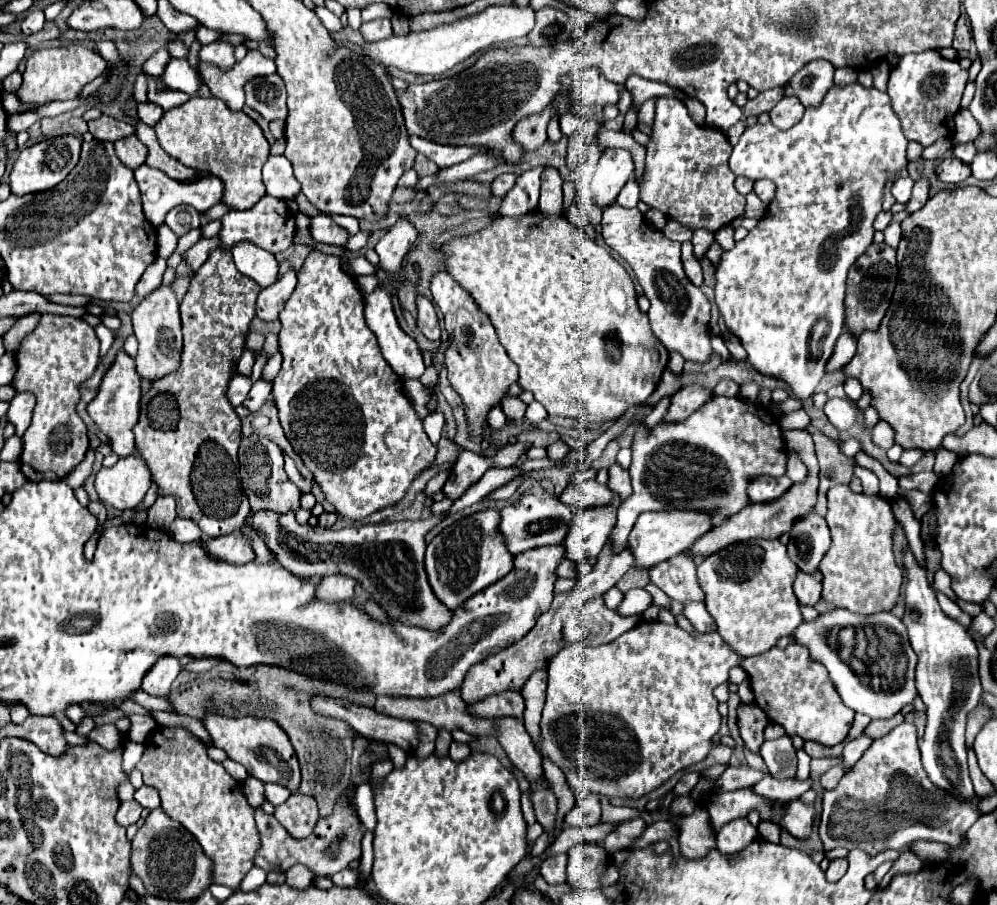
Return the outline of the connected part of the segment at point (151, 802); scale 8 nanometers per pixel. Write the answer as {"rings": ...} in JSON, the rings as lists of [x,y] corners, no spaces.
{"rings":[[[141,786],[141,788],[135,792],[135,800],[137,800],[141,806],[149,808],[149,810],[159,808],[159,794],[157,794],[157,790],[153,790],[153,788],[149,788],[149,786]]]}

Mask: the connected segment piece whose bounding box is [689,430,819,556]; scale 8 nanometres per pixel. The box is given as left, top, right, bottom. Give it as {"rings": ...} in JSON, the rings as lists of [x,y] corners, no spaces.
{"rings":[[[791,430],[791,432],[783,432],[785,444],[789,450],[797,450],[801,454],[803,464],[807,466],[807,476],[803,482],[793,484],[781,498],[777,498],[777,502],[761,502],[761,504],[749,504],[745,506],[745,510],[733,514],[733,518],[725,518],[725,522],[717,528],[711,528],[705,536],[701,536],[691,548],[689,552],[693,556],[703,554],[709,556],[733,542],[743,542],[743,540],[753,540],[753,538],[763,538],[763,540],[773,540],[779,538],[781,534],[789,532],[793,522],[809,512],[813,512],[815,500],[817,500],[817,486],[819,486],[819,462],[815,452],[811,452],[811,434],[807,430]]]}

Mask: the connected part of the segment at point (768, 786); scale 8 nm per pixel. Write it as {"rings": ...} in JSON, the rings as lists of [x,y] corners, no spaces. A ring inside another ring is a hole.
{"rings":[[[765,776],[761,782],[751,786],[751,790],[757,796],[763,796],[767,800],[783,800],[783,802],[799,798],[809,788],[811,788],[811,780],[805,780],[805,782],[801,782],[797,778],[795,780],[777,780],[771,776]]]}

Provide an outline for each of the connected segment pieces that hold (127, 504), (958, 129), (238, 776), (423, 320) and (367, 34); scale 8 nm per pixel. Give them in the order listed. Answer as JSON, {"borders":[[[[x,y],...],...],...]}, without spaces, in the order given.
{"borders":[[[[137,456],[119,458],[113,468],[101,468],[95,478],[95,488],[103,504],[117,510],[135,508],[151,488],[151,474],[145,462]]],[[[959,110],[953,118],[955,122],[955,140],[957,142],[973,142],[979,136],[979,126],[969,110]]],[[[229,758],[223,762],[223,768],[225,768],[225,770],[227,770],[227,772],[237,780],[237,782],[245,782],[245,780],[247,780],[247,776],[249,776],[249,774],[247,774],[247,770],[245,770],[241,764],[237,764],[237,762],[229,760]]],[[[417,294],[417,324],[421,328],[421,332],[431,338],[431,340],[439,340],[441,338],[441,330],[439,330],[439,322],[437,322],[437,314],[433,308],[433,302],[429,298],[425,298],[423,294]]],[[[383,18],[383,20],[371,20],[371,22],[361,24],[359,32],[363,34],[363,38],[367,42],[377,42],[377,40],[383,40],[383,38],[391,36],[393,30],[391,30],[391,22],[387,18]]]]}

